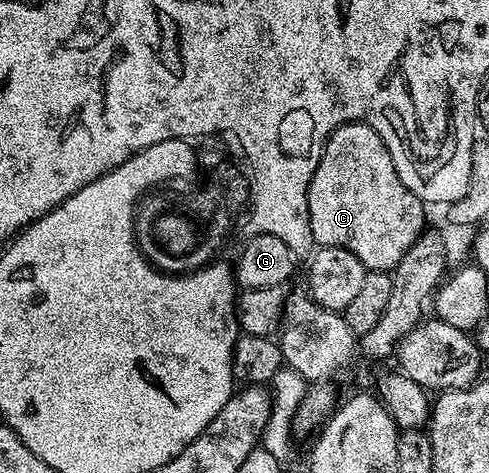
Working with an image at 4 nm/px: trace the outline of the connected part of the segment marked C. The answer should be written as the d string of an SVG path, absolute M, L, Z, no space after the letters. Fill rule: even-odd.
M358 122L343 124L327 139L327 145L323 147L323 153L321 154L321 162L309 182L309 194L307 197L309 198L309 226L311 227L311 233L316 245L343 247L345 250L349 250L351 254L355 254L364 264L365 268L372 272L391 272L394 270L397 262L401 262L401 258L405 258L405 254L414 246L417 238L425 230L426 224L423 223L427 220L428 209L425 207L423 201L417 198L417 194L413 190L409 190L405 182L401 182L401 178L393 166L393 158L385 146L385 142L379 137L377 130L373 130L368 124Z

